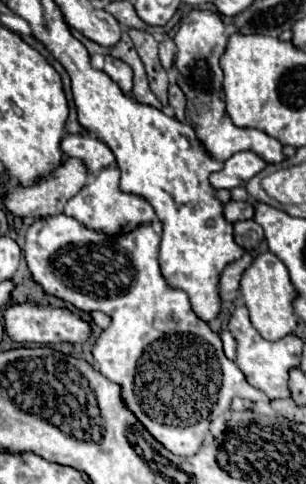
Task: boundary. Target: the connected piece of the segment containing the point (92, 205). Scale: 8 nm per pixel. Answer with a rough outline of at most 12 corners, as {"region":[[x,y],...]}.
{"region":[[99,171],[63,213],[87,229],[127,235],[155,221],[143,197]]}

